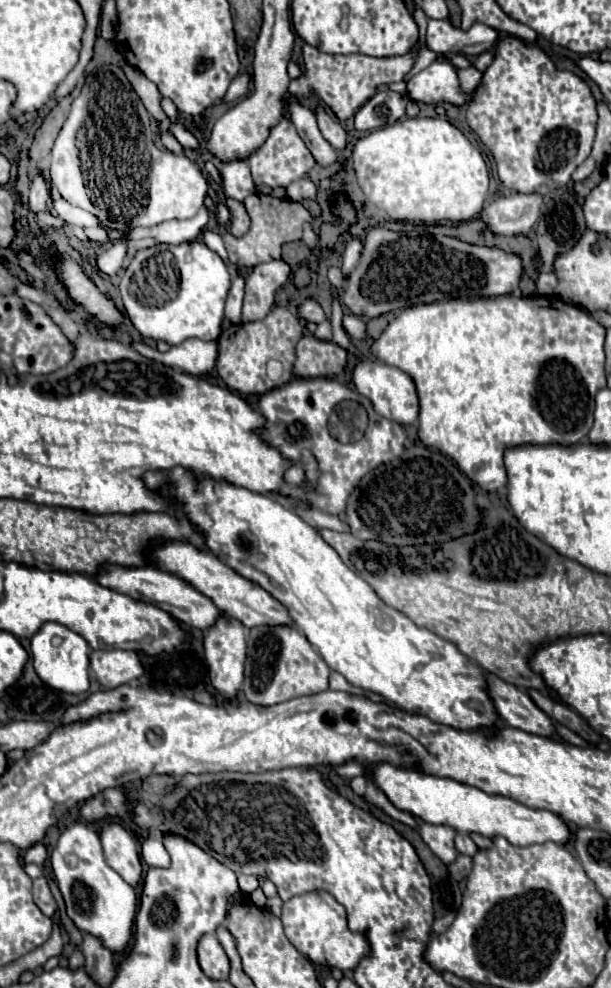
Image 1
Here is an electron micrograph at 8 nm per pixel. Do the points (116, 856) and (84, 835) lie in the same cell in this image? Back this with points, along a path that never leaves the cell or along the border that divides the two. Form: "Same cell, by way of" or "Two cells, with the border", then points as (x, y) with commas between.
Two cells, with the border (98, 827), (100, 841), (102, 842), (108, 865), (128, 885), (137, 889)

